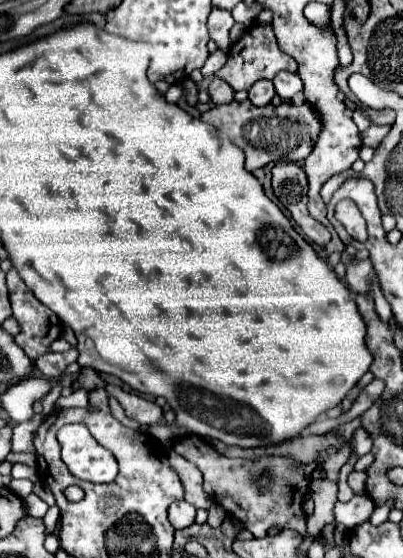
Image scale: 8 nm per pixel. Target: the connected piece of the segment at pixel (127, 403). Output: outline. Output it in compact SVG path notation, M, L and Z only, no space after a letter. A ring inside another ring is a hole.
M109 386L109 390L111 390L111 396L115 396L119 400L123 410L127 412L127 416L137 420L141 426L153 426L163 418L163 410L155 402L145 400L133 392L125 392L119 386Z

